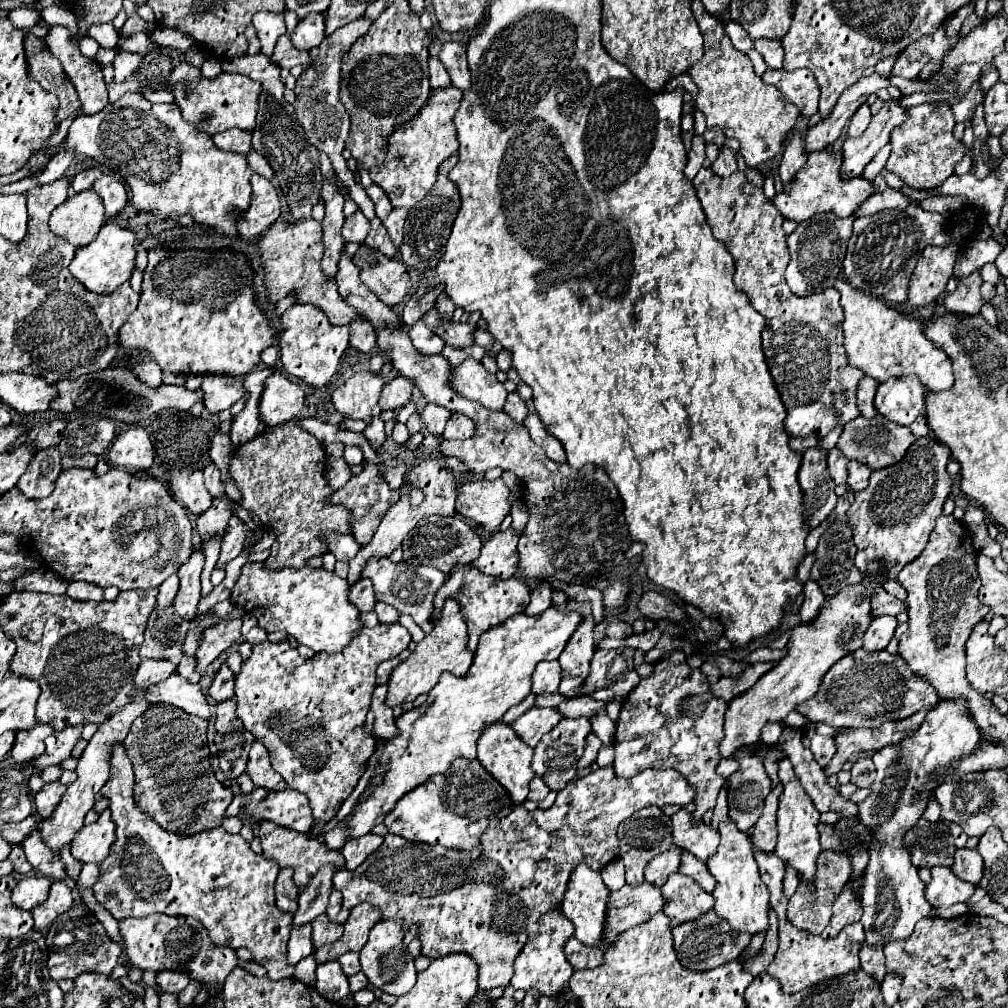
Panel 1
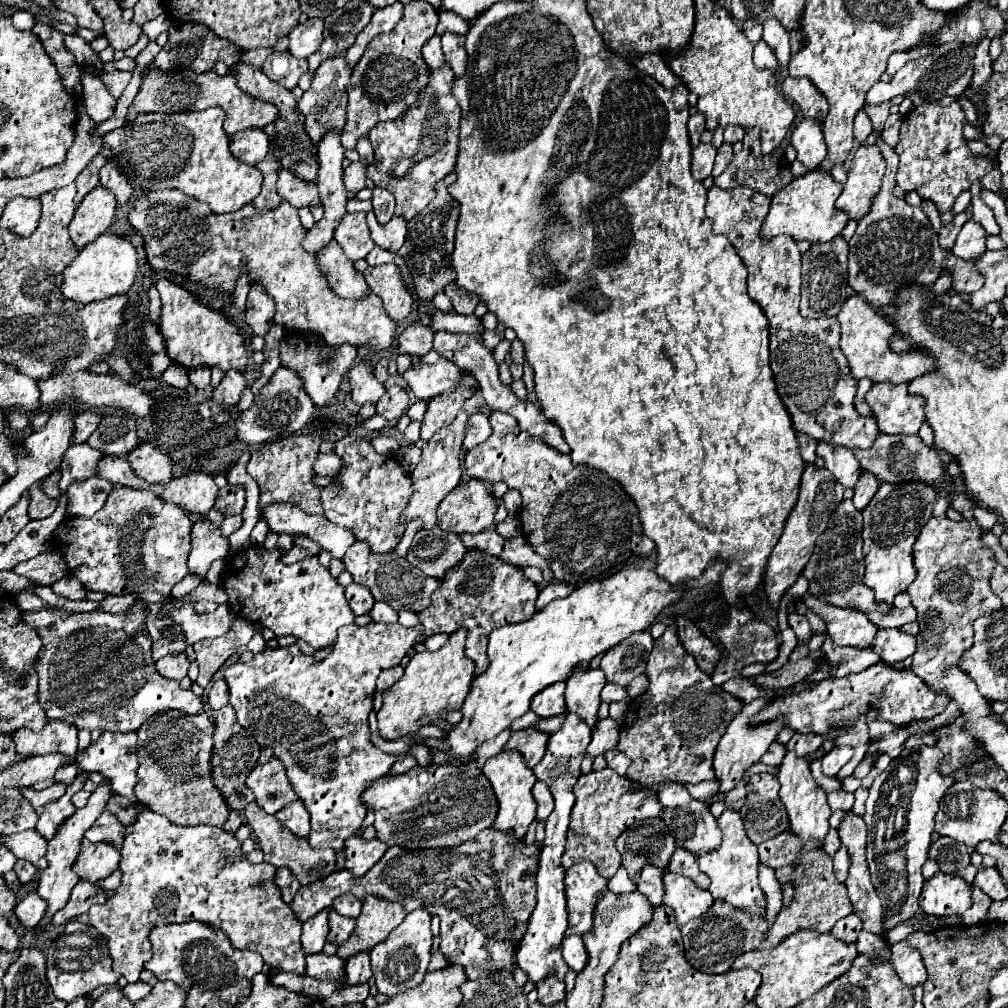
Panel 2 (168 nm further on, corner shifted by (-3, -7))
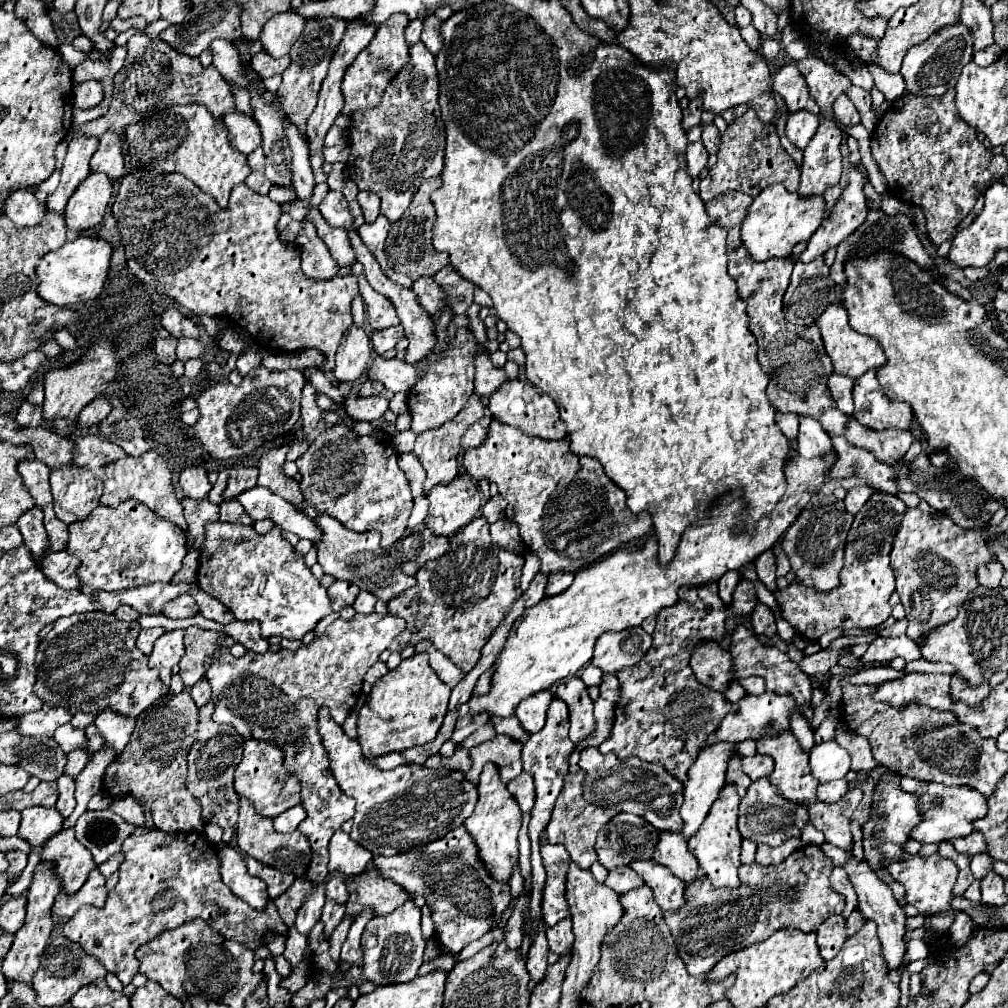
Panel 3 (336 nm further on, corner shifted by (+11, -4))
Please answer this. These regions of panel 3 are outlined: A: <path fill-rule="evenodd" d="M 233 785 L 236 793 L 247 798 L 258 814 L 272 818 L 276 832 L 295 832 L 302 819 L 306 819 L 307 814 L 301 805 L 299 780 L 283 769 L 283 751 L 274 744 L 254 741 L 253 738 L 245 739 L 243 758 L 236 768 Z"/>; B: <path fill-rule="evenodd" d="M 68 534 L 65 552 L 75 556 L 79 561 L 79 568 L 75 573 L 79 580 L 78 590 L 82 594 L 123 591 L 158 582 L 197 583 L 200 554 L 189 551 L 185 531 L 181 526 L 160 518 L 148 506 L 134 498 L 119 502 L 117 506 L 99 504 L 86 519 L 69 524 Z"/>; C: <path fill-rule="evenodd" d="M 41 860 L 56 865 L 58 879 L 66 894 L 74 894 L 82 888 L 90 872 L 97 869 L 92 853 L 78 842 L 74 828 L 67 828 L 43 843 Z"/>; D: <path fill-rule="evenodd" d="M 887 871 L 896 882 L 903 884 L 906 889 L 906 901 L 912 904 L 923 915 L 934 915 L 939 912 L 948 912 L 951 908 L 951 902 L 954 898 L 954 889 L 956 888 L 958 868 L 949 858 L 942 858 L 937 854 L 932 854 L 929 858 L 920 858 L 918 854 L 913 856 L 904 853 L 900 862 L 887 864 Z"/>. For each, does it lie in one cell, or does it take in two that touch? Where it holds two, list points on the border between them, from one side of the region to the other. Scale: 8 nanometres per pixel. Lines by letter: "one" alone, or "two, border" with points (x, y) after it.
A: two, border (300, 804), (297, 803), (288, 807), (272, 818)
B: two, border (188, 550), (181, 561), (180, 567), (173, 574), (171, 581)
C: one
D: one

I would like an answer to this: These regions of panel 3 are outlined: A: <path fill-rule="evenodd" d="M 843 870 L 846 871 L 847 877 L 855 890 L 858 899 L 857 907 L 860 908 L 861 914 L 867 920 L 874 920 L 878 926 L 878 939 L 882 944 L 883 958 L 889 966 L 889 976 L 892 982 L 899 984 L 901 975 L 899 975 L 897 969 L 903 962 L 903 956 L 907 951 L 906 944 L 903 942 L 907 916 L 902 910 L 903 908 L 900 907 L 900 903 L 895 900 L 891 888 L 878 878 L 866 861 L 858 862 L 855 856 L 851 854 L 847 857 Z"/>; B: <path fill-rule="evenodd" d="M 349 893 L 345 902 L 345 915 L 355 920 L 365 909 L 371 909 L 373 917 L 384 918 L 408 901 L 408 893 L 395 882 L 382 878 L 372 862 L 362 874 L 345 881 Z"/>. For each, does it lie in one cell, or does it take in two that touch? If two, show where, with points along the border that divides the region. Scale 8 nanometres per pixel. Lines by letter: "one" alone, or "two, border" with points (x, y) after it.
A: one
B: one

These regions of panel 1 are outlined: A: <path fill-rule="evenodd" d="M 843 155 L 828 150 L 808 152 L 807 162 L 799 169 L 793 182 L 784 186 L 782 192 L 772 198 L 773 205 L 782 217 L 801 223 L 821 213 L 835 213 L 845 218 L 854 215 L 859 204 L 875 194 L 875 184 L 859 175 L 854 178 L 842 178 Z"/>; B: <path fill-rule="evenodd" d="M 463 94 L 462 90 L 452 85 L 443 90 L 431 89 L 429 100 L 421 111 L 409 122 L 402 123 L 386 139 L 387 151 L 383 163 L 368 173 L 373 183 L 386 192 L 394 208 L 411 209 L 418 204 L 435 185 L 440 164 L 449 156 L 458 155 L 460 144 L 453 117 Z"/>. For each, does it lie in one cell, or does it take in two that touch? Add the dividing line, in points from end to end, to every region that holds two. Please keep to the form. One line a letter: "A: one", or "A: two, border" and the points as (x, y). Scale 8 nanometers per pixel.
A: one
B: one

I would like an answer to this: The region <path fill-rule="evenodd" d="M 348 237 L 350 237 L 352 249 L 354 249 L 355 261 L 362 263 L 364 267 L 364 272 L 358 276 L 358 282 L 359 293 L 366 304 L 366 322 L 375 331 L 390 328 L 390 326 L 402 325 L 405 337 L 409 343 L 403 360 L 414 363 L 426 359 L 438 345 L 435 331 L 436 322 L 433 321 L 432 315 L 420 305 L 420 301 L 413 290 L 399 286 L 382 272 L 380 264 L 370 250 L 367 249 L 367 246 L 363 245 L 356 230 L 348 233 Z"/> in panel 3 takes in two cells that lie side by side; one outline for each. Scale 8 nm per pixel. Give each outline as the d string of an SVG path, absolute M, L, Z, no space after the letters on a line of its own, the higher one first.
M356 230L348 233L348 237L350 237L352 249L354 249L355 261L362 263L364 275L366 275L370 286L379 294L389 298L395 306L400 325L402 325L405 337L409 343L403 360L405 360L405 362L414 363L426 359L430 353L433 353L434 348L438 345L438 338L435 331L436 322L433 321L432 315L420 305L420 301L413 290L399 286L382 272L380 264L376 261L375 256L371 254L370 250L367 249L367 246L363 245Z
M364 272L358 276L358 282L359 293L366 304L366 322L369 323L370 327L376 331L400 325L398 314L392 301L376 292L370 286Z

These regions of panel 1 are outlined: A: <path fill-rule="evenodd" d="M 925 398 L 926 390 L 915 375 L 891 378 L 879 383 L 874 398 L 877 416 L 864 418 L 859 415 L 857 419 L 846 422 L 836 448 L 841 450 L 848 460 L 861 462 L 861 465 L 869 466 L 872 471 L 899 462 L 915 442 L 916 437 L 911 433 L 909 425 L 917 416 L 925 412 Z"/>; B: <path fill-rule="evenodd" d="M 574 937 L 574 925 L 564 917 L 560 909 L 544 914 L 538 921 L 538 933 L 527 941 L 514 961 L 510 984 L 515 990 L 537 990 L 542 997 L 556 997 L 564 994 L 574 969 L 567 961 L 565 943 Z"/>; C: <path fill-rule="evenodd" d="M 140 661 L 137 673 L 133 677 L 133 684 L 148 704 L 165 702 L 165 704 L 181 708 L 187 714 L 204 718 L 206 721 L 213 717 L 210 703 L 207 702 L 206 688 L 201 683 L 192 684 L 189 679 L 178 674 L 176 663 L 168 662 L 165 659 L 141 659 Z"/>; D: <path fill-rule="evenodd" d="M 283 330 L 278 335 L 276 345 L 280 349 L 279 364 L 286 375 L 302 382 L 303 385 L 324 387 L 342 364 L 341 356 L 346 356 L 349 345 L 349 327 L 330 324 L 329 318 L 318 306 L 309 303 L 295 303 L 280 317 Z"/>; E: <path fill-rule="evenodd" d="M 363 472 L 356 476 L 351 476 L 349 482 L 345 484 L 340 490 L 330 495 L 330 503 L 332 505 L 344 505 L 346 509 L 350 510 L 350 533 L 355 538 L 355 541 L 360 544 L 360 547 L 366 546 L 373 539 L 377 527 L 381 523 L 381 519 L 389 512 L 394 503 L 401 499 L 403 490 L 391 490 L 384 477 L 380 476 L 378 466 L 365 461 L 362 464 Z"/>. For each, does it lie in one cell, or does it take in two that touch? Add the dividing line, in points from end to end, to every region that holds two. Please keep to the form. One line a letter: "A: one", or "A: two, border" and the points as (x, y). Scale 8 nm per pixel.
A: two, border (878, 413), (891, 421), (908, 427)
B: one
C: two, border (175, 671), (157, 682), (140, 693)
D: one
E: one

